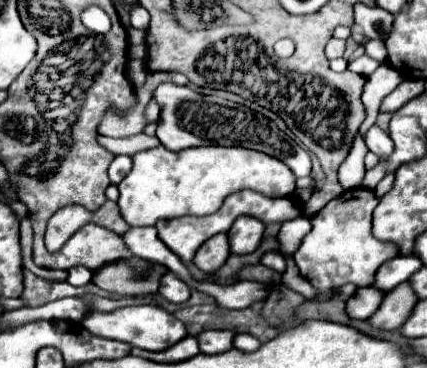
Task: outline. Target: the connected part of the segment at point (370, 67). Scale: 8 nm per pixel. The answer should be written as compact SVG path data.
M362 55L360 59L348 63L348 69L354 71L354 73L358 73L358 75L362 75L362 77L368 77L370 73L374 73L378 69L378 63L372 61L372 59L368 59L366 55Z

